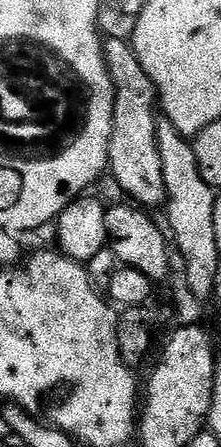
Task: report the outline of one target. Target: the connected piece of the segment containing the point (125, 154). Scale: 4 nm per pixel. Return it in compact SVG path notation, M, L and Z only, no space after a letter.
M107 39L102 46L106 69L114 87L114 113L110 135L109 175L114 176L123 193L135 205L161 205L166 199L164 172L158 153L158 120L156 112L156 89L148 78L144 66L134 53L133 43Z

